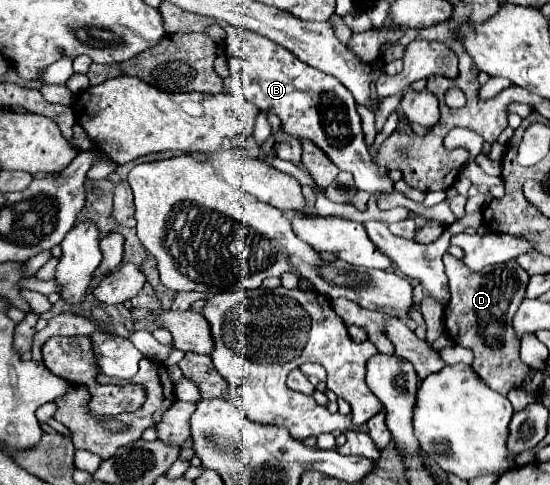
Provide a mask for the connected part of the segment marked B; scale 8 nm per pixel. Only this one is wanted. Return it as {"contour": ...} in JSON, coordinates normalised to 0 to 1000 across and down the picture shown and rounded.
{"contour":[[[407,52],[407,64],[407,109],[422,163],[440,167],[444,196],[469,225],[505,237],[520,278],[560,287],[578,299],[615,348],[644,361],[651,390],[669,394],[680,406],[716,394],[716,373],[709,369],[705,348],[687,344],[669,315],[658,274],[658,245],[647,229],[640,192],[611,159],[542,126],[542,118],[535,118],[524,101],[455,60]]]}

